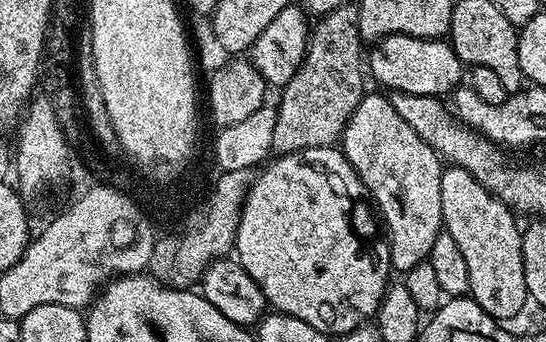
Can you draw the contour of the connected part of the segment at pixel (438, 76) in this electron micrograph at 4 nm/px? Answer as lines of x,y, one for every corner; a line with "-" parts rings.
397,32
377,41
368,52
368,72
391,93
424,94
445,97
464,80
464,65
456,50
445,39
425,40

